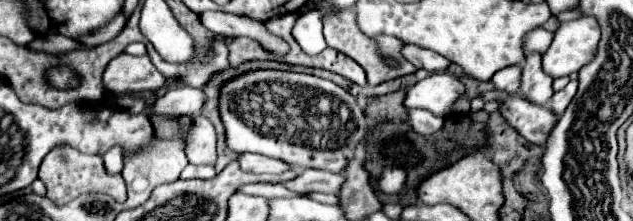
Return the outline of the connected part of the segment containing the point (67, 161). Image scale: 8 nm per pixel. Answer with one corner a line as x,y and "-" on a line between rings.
55,146
45,160
41,162
39,167
39,180
47,186
47,198
53,200
55,204
67,204
71,200
75,200
79,194
87,194
87,192
103,192
113,196
117,202
125,202
125,182
123,178
117,176
109,176
105,172
103,160
95,158
95,156
85,156
81,152
75,152
75,148
71,146

